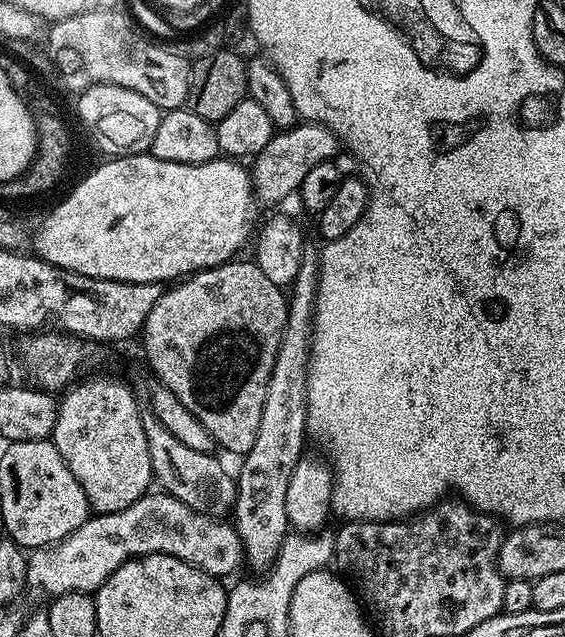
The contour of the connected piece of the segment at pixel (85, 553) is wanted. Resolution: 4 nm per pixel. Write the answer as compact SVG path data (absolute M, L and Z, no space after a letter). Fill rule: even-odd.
M163 490L155 491L120 512L92 515L58 544L34 549L27 557L26 587L44 592L47 598L66 592L93 594L125 561L154 552L183 560L216 578L224 578L245 564L243 539L234 523L214 520L206 511L191 509Z

